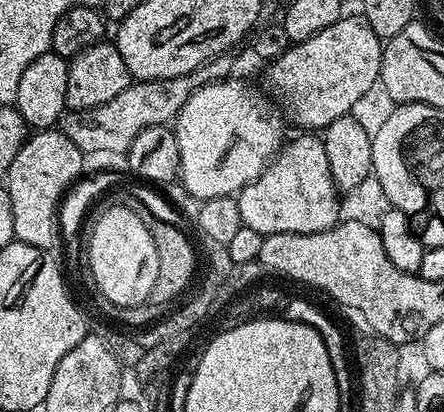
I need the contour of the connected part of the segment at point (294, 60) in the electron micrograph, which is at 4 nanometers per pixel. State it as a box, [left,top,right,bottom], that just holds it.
[267,16,384,132]

